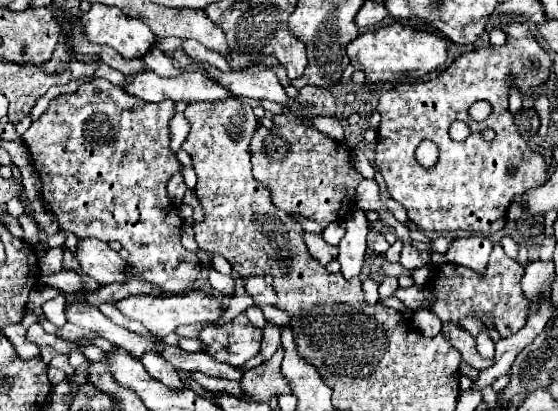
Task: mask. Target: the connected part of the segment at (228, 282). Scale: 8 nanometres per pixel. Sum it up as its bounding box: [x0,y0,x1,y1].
[208,267,236,295]

